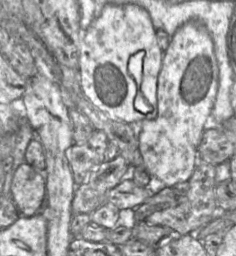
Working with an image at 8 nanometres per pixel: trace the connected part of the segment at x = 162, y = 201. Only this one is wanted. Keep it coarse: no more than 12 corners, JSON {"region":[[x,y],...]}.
{"region":[[188,182],[165,187],[135,210],[136,221],[186,199]]}

